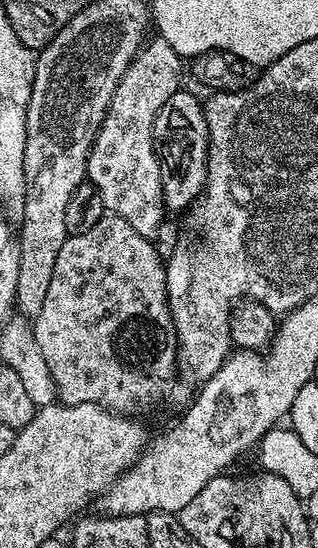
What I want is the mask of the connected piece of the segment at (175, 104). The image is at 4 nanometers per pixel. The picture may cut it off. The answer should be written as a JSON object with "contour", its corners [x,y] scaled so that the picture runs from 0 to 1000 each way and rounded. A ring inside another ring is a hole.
{"contour":[[[588,161],[519,182],[519,197],[487,221],[487,270],[500,285],[513,374],[528,385],[575,383],[613,374],[651,332],[651,250],[657,234],[645,226],[638,186]]]}

